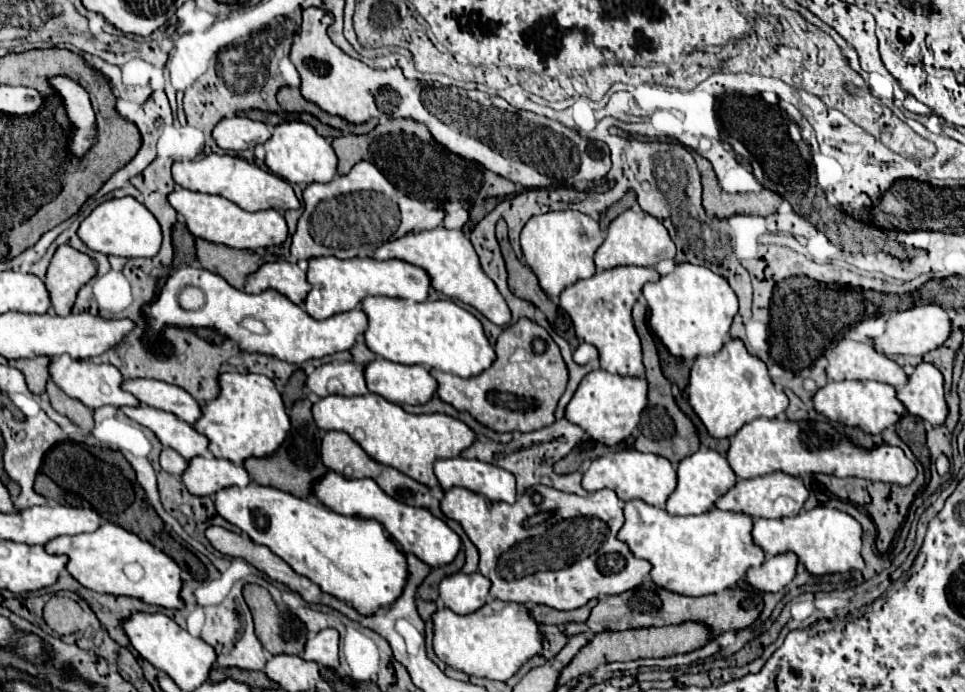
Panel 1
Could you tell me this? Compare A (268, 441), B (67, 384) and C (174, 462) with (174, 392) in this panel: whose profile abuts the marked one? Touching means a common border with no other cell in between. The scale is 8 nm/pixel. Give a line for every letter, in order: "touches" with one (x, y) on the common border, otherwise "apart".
A: touches (200, 416)
B: touches (130, 392)
C: apart

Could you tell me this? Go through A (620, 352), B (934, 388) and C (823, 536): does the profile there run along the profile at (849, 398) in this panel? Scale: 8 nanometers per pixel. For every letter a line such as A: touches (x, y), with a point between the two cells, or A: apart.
A: apart
B: touches (901, 401)
C: apart

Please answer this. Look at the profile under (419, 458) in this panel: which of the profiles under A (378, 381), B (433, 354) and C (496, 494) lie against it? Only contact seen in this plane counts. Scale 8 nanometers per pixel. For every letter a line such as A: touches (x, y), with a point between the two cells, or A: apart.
A: touches (385, 398)
B: apart
C: touches (433, 469)

